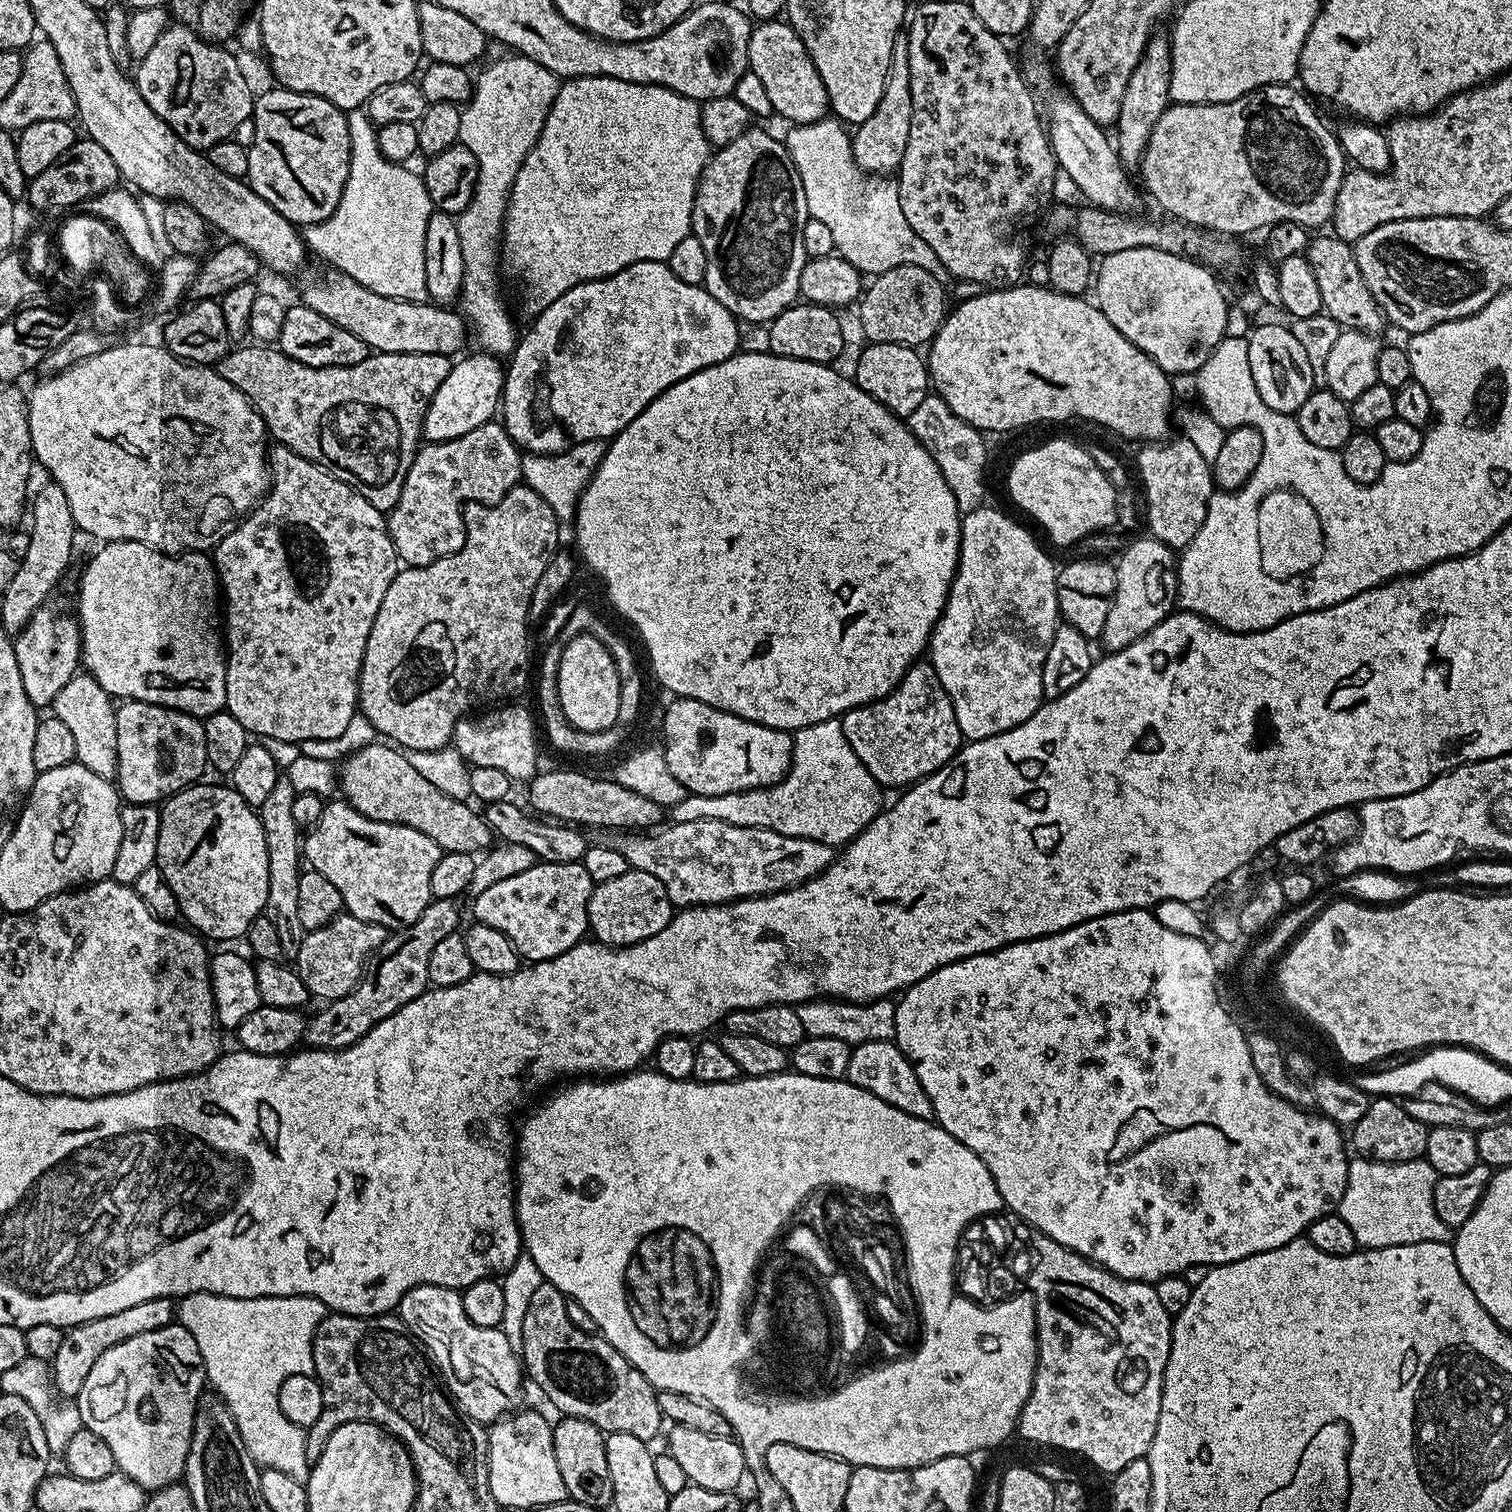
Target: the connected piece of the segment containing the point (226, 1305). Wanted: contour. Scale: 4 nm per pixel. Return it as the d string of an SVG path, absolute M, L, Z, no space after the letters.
M195 1292L179 1301L176 1318L198 1343L205 1377L230 1410L252 1460L263 1469L281 1470L304 1484L311 1472L306 1462L307 1431L290 1422L278 1402L282 1366L276 1364L276 1336L282 1332L282 1318L288 1318L290 1308L296 1308L296 1302L282 1302L282 1296L232 1299Z

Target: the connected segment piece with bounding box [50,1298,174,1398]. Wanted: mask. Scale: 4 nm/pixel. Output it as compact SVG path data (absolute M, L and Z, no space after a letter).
M154 1298L150 1302L138 1302L138 1306L129 1306L127 1310L118 1310L118 1314L106 1314L106 1318L94 1318L76 1328L67 1329L62 1338L62 1347L50 1361L57 1393L61 1397L68 1396L64 1398L75 1398L82 1390L82 1382L86 1382L86 1374L90 1374L90 1366L94 1366L94 1362L98 1362L98 1358L110 1350L110 1346L118 1346L118 1342L126 1342L126 1338L134 1338L150 1330L162 1330L173 1320L173 1301Z

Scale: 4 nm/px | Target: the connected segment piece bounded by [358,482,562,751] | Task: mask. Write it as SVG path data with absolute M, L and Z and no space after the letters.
M521 482L505 494L497 504L469 504L464 505L464 545L449 556L438 558L426 566L404 566L399 569L386 589L382 598L382 606L378 606L378 618L374 618L374 626L370 630L370 638L366 638L366 654L362 658L360 671L360 698L358 701L359 715L364 716L374 726L376 732L385 741L399 746L404 750L438 750L452 744L452 735L456 723L469 715L470 709L491 705L493 702L512 698L515 692L520 692L528 684L528 624L530 625L530 598L534 594L534 586L538 586L538 578L542 578L542 570L552 561L560 544L560 528L562 522L550 510L546 498L538 494L527 483Z

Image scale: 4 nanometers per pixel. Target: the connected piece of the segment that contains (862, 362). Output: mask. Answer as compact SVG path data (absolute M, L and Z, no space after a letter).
M867 343L858 361L856 385L866 390L870 398L882 402L882 406L889 408L895 416L907 418L930 393L930 377L925 357L916 352L919 351L911 344Z

